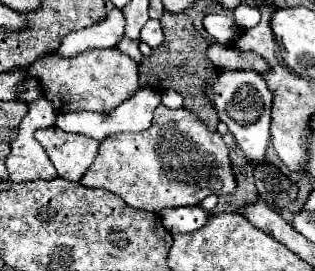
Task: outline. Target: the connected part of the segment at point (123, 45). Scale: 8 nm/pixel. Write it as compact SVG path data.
M123 36L123 40L117 44L117 48L119 48L121 52L125 52L125 54L131 54L133 60L141 62L141 52L139 52L139 42L137 42L137 40L131 40L131 38Z

